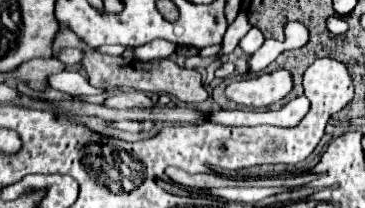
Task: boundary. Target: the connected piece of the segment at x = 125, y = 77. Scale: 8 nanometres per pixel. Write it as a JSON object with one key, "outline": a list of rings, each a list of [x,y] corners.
{"outline":[[[60,26],[58,34],[54,36],[54,52],[62,50],[62,48],[78,48],[82,50],[82,68],[86,70],[88,82],[96,88],[130,88],[130,90],[142,90],[142,92],[156,92],[156,94],[170,94],[176,96],[182,102],[188,104],[200,104],[208,98],[206,88],[202,86],[200,74],[196,70],[186,70],[178,64],[174,64],[172,60],[156,60],[156,62],[142,62],[130,56],[110,56],[110,54],[102,54],[96,48],[88,46],[86,42],[82,42],[70,28]]]}

